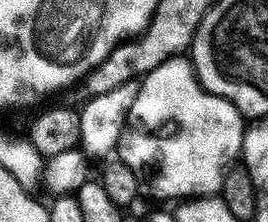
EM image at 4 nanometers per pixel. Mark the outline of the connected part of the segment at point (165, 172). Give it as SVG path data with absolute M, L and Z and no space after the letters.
M179 57L142 76L116 155L143 180L150 179L154 199L214 197L221 192L233 159L241 156L243 134L243 115L226 99L202 88L193 63Z

